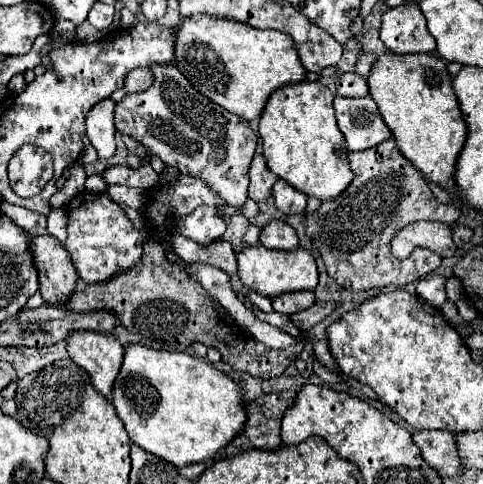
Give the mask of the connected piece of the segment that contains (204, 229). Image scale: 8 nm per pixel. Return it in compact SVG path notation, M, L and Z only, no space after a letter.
M198 206L190 216L176 222L176 234L190 236L200 244L210 244L216 238L222 238L226 232L224 216L216 210L216 206Z

